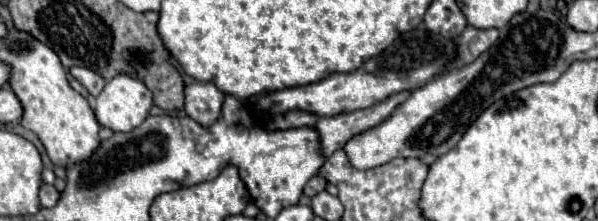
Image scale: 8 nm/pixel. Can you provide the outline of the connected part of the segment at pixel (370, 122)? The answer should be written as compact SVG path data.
M400 92L398 96L390 96L390 100L384 100L382 104L376 104L374 108L318 118L318 122L314 124L314 130L320 136L320 154L324 158L330 158L332 152L340 150L352 136L368 128L374 128L376 124L386 120L386 116L390 116L390 112L398 104L402 104L402 100L408 100L408 96L410 92Z

